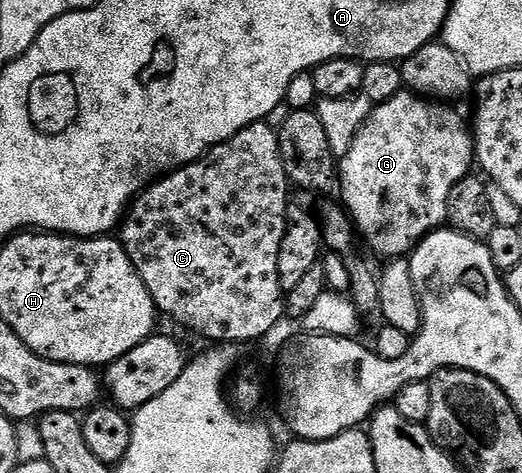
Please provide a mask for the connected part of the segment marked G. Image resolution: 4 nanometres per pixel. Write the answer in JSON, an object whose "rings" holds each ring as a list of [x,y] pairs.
{"rings":[[[405,89],[400,91],[390,101],[375,104],[372,108],[372,116],[364,124],[364,128],[354,137],[354,145],[350,145],[350,153],[346,153],[338,163],[338,195],[341,195],[342,206],[348,212],[355,230],[368,238],[368,243],[380,255],[387,257],[404,257],[415,248],[416,244],[432,231],[441,230],[448,223],[448,202],[452,199],[454,185],[467,177],[474,167],[474,135],[464,124],[464,119],[456,111],[451,111],[451,106],[445,105],[440,101],[433,101],[428,97],[421,97],[412,91]]]}

